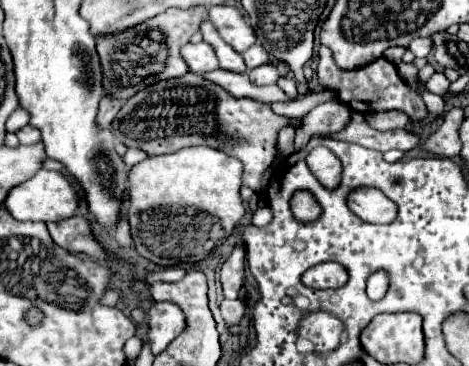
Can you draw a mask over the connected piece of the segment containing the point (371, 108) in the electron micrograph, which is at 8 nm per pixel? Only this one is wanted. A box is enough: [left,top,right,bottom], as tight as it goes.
[317,47,428,123]

